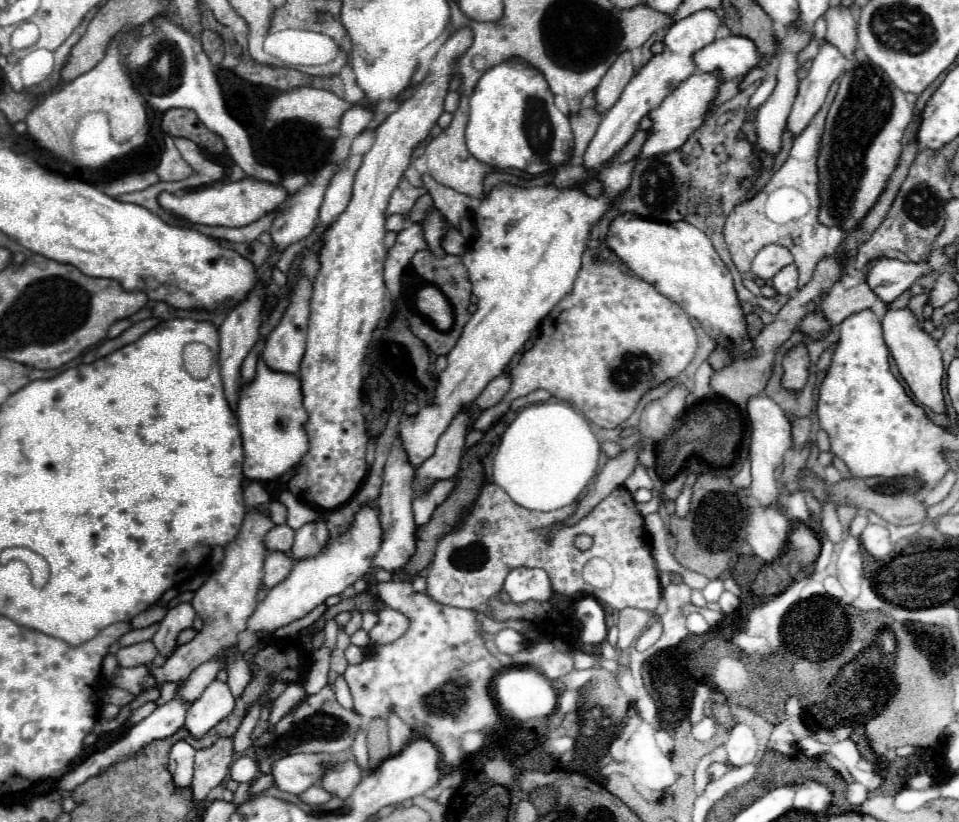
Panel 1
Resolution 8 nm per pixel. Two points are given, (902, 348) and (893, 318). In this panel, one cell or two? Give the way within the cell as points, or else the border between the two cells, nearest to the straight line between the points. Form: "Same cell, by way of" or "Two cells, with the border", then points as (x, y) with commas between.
Same cell, by way of (895, 333)

